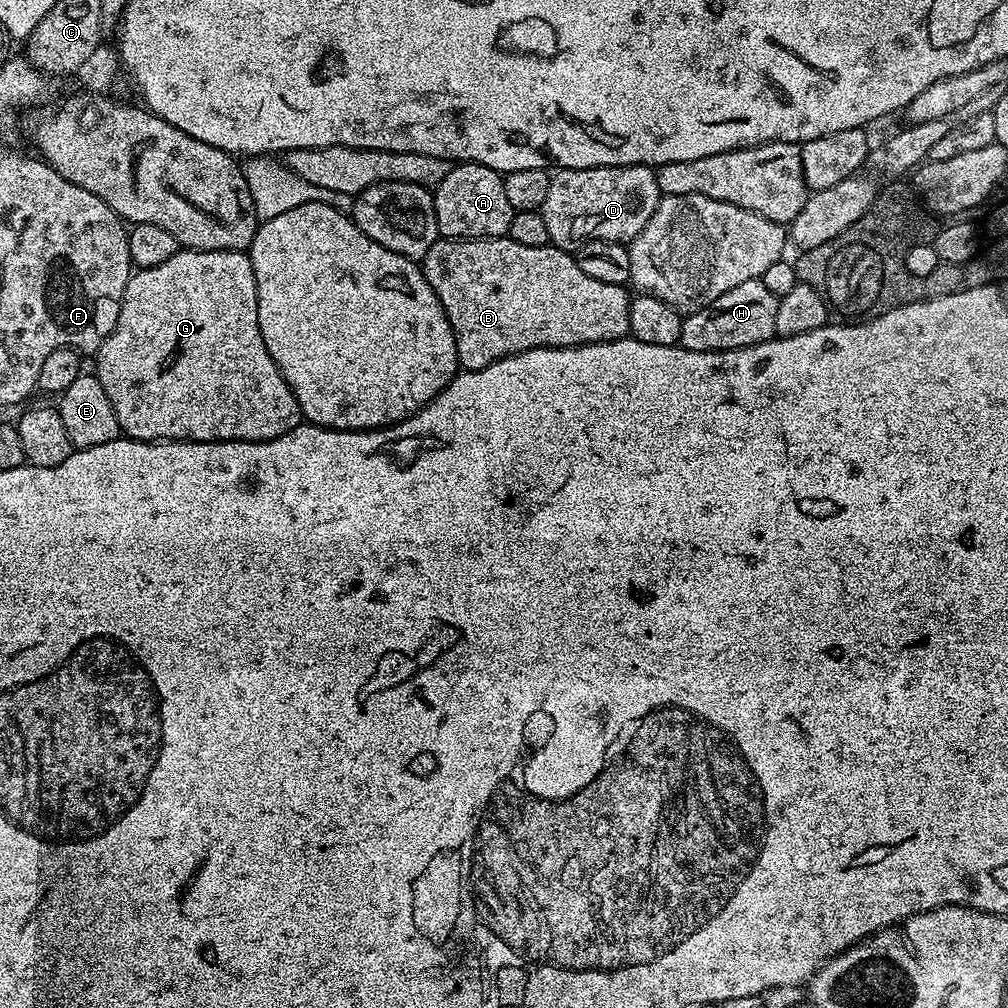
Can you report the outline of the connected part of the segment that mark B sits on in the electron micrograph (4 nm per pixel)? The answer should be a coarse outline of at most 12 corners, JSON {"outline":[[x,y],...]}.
{"outline":[[438,238],[422,271],[473,372],[629,335],[571,251]]}

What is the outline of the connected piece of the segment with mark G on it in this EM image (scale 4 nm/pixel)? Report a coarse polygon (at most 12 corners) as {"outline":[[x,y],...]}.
{"outline":[[247,251],[133,271],[95,352],[120,431],[302,422]]}

